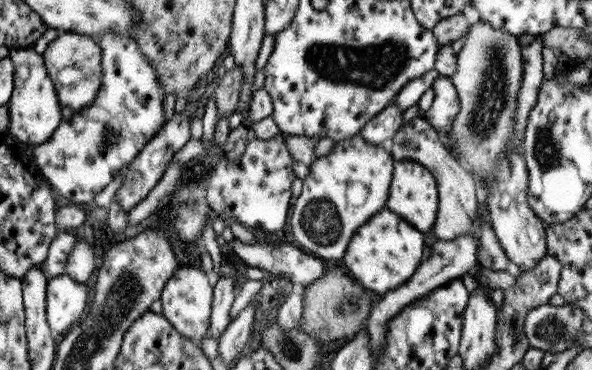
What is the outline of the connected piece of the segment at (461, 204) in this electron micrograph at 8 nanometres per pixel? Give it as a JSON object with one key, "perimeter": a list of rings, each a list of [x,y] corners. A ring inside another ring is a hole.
{"perimeter":[[[418,116],[408,120],[394,132],[387,150],[395,161],[413,161],[426,168],[436,182],[438,205],[432,229],[437,239],[453,240],[461,235],[473,235],[477,239],[477,267],[489,270],[503,270],[509,259],[503,252],[497,237],[494,235],[487,219],[480,220],[476,213],[478,202],[475,196],[475,177],[455,158],[448,148],[439,140],[436,130]]]}

